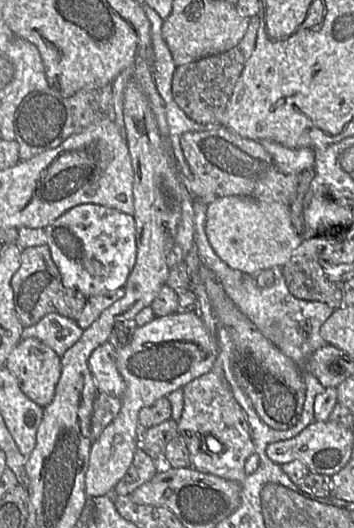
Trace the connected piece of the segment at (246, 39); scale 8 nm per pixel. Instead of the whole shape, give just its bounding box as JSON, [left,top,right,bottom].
[171,18,259,125]

